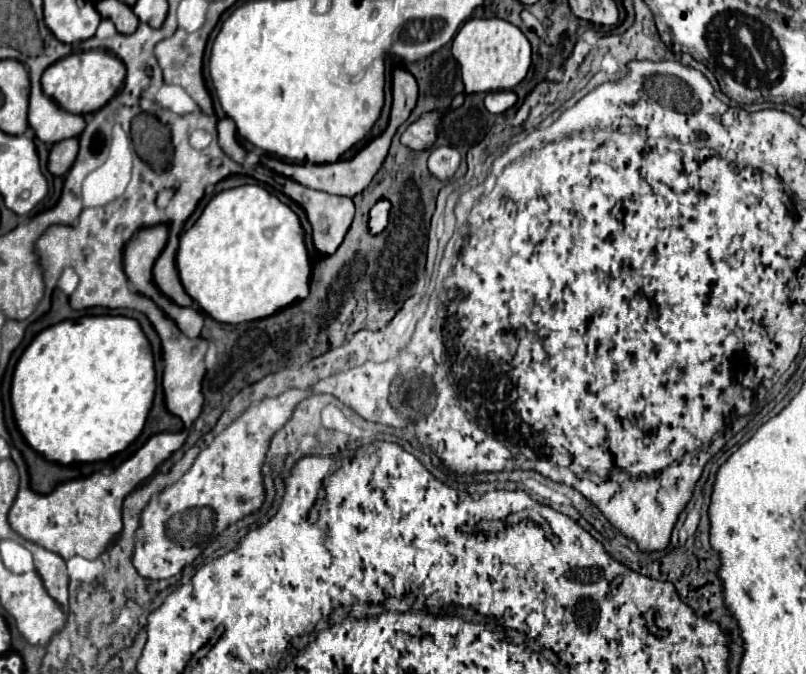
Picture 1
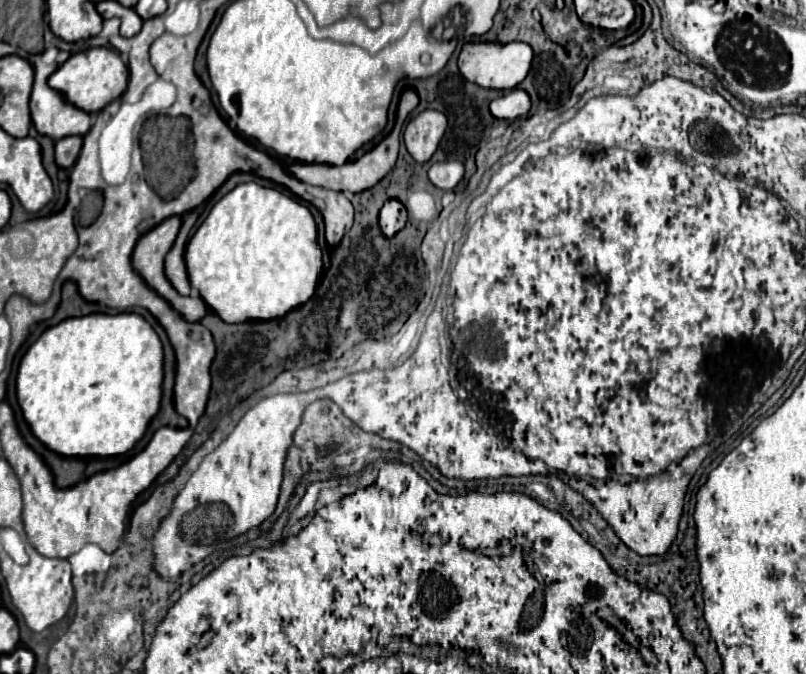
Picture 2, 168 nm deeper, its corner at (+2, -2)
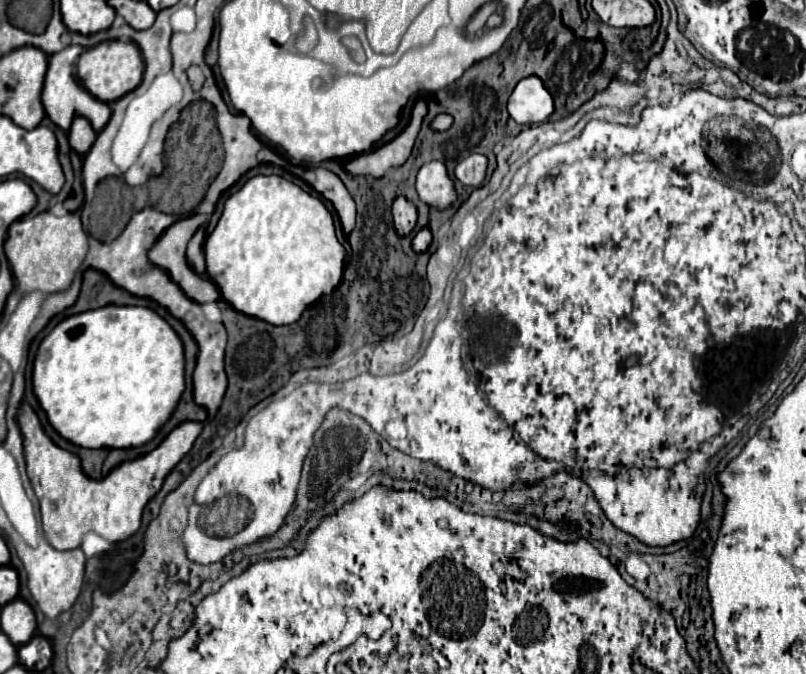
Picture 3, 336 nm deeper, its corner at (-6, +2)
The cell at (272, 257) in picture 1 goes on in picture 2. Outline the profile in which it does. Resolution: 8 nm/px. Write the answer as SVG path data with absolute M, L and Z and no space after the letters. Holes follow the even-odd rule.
M242 183L236 185L228 195L224 195L210 211L210 215L206 217L206 221L200 225L200 229L192 235L188 247L186 247L186 267L188 267L188 277L192 287L198 287L200 297L206 301L206 305L210 309L214 309L218 313L220 319L224 319L226 323L244 323L250 319L262 319L262 321L272 321L272 319L282 319L288 311L292 311L294 307L306 303L312 295L314 289L318 285L320 273L322 273L322 249L318 245L318 229L316 229L316 221L310 213L310 209L302 203L298 203L294 197L284 195L278 189L272 187L262 187L258 183Z

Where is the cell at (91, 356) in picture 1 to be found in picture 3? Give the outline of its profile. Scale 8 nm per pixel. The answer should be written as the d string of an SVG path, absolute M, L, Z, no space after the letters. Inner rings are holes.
M106 305L60 321L40 343L32 371L34 395L50 425L86 449L128 449L148 443L184 391L184 349L176 331L148 307Z

